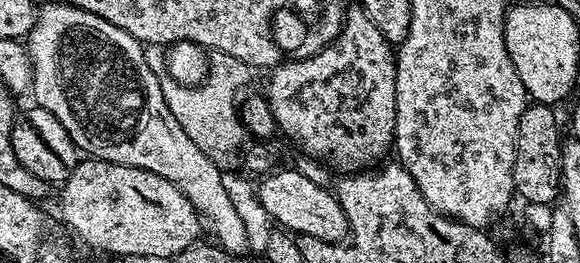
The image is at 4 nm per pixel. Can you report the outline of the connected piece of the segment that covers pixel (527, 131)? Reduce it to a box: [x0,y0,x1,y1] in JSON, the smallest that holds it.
[514,103,562,205]

